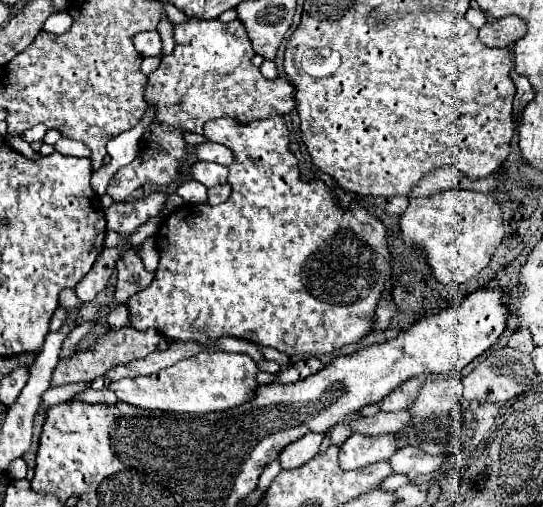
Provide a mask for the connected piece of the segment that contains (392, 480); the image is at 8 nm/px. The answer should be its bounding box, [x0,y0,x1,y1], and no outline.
[380,475,410,491]

